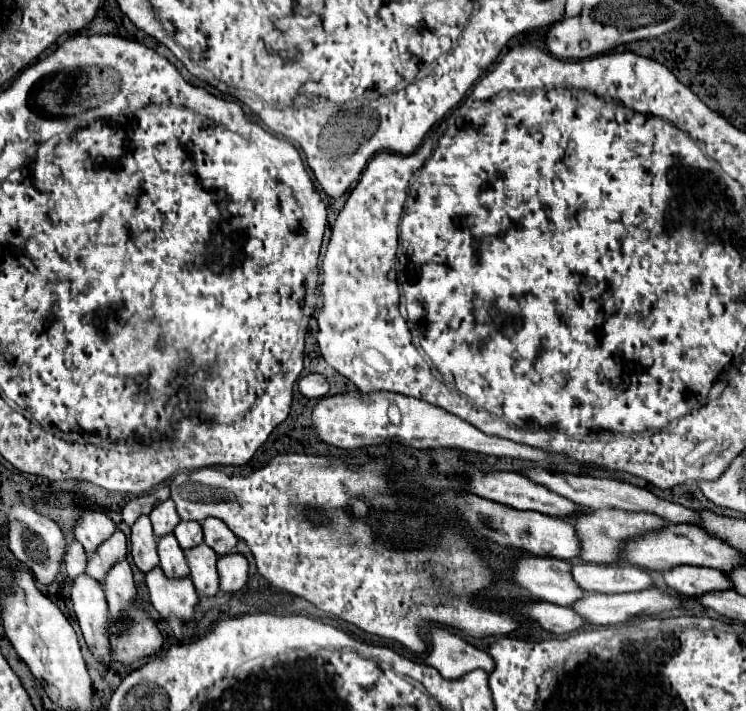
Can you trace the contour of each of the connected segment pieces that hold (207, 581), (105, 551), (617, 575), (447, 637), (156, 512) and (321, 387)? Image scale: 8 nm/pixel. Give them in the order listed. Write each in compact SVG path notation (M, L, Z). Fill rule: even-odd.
M201 543L189 551L185 551L187 555L187 563L191 569L191 581L195 585L195 589L203 595L215 595L219 589L219 575L217 575L217 553Z
M117 529L107 541L103 541L93 553L87 555L87 575L93 575L93 579L103 581L105 571L121 559L121 555L127 555L127 539L121 529Z
M577 563L571 569L575 583L585 593L627 593L641 591L653 585L647 571L639 567L621 567L613 565L593 565L593 563Z
M433 627L429 631L429 639L431 647L427 649L423 661L435 667L445 679L457 679L473 669L493 669L493 659L489 659L489 653L477 649L445 627Z
M167 499L163 503L159 503L153 511L151 511L151 523L153 523L153 531L157 537L161 535L167 535L175 529L175 525L181 521L175 507L173 507L173 501Z
M309 373L309 375L299 379L299 391L301 391L301 395L305 395L309 399L321 399L323 395L327 395L329 383L323 375Z

